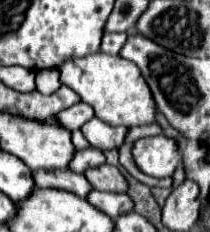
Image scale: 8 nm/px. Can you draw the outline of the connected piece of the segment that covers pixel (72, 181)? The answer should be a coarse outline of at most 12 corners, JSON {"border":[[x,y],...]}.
{"border":[[33,172],[37,188],[55,188],[87,198],[93,190],[85,176]]}

